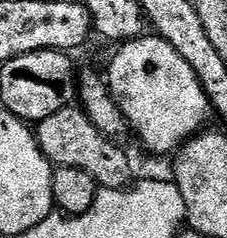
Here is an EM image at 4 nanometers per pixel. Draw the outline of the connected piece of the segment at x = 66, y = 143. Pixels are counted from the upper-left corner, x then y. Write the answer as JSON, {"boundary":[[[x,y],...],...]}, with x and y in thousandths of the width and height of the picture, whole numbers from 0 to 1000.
{"boundary":[[[291,450],[242,466],[207,500],[159,513],[154,563],[185,647],[251,710],[326,710],[401,735],[401,752],[445,794],[546,794],[573,773],[586,710],[568,660],[493,588],[441,555],[370,487],[352,454]]]}

